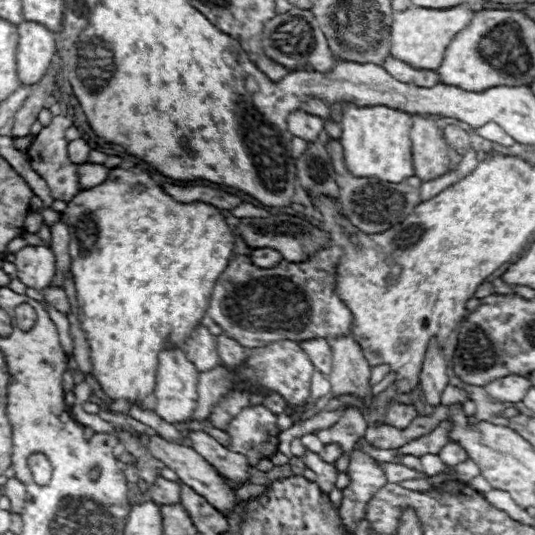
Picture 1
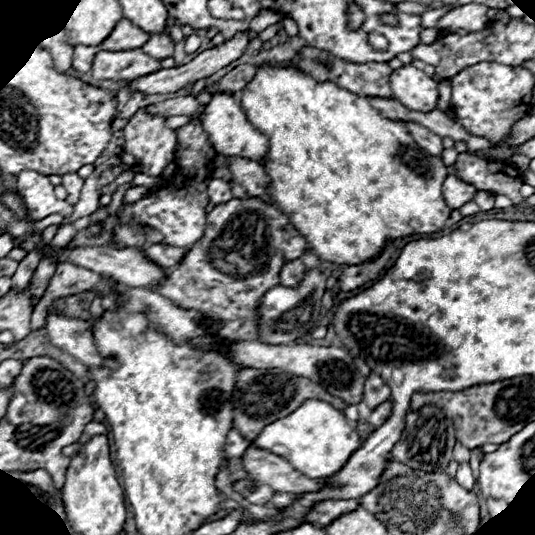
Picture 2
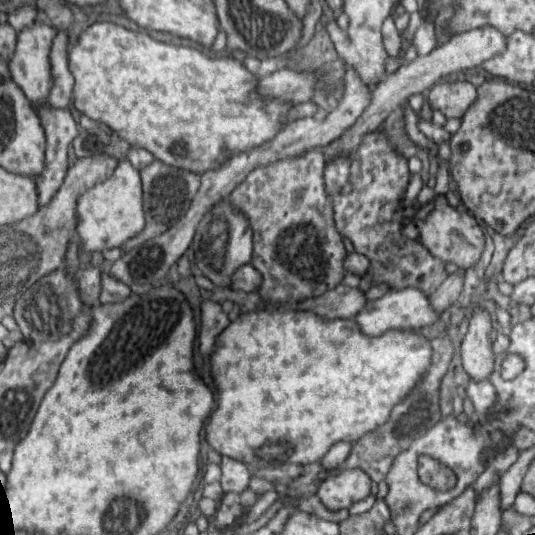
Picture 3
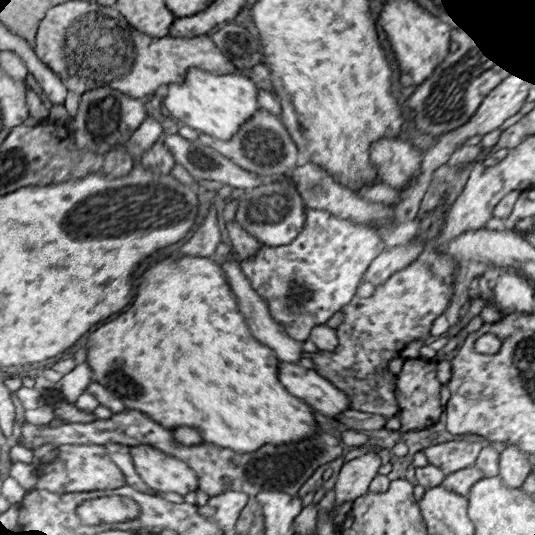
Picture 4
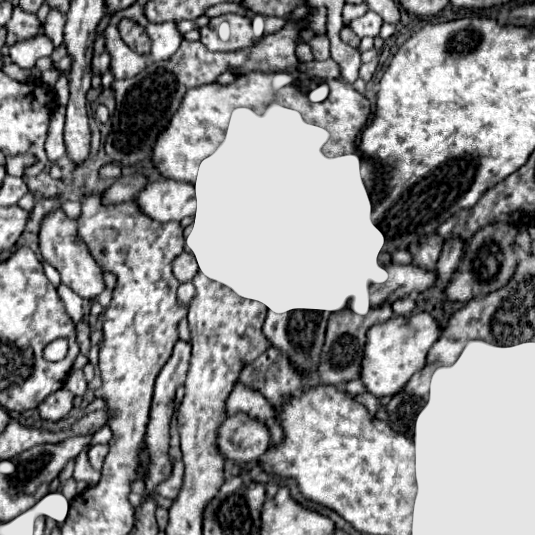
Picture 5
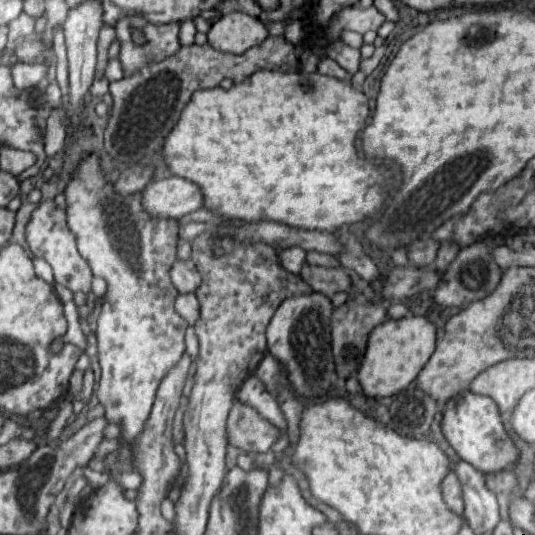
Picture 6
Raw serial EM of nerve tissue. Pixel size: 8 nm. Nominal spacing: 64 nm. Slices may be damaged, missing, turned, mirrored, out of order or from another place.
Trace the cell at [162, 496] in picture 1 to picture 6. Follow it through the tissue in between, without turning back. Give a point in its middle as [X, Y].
[6, 187]

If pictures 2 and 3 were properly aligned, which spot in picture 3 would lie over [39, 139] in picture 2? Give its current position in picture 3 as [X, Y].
[503, 136]

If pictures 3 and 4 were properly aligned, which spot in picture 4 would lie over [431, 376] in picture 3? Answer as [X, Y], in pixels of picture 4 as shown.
[313, 456]

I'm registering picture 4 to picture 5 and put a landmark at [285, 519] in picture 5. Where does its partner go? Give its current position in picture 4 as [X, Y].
[415, 61]

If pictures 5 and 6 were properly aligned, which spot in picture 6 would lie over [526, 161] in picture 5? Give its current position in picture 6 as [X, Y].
[523, 172]

